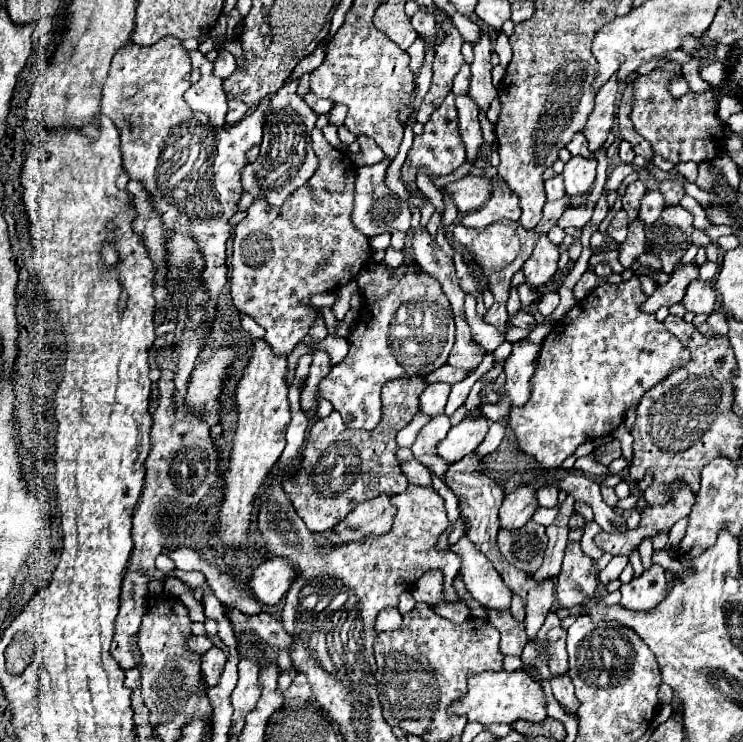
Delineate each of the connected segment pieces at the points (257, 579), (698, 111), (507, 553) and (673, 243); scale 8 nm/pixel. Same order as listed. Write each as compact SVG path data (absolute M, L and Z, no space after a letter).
M283 558L265 560L263 564L259 564L253 570L253 574L249 578L251 594L255 596L257 602L261 602L265 606L273 606L283 598L283 594L291 586L295 574L297 574L295 568Z
M669 62L663 70L653 70L645 76L637 76L633 80L633 108L631 122L635 130L651 142L653 152L661 154L671 164L679 162L711 162L721 154L723 146L723 122L717 116L717 104L713 102L713 88L705 94L695 96L693 92L685 94L679 100L673 100L667 92L667 84L671 76L679 74L681 66L677 62Z
M529 520L519 530L501 528L497 532L497 548L503 554L503 558L515 568L529 574L533 574L541 566L545 546L547 546L545 526L533 520Z
M665 206L661 216L645 226L649 250L663 262L663 272L671 274L679 258L691 246L693 216L683 206Z

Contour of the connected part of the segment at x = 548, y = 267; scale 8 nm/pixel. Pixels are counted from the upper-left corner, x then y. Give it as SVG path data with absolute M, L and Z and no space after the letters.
M542 235L522 268L531 290L539 292L537 288L545 286L553 278L553 274L557 272L559 256L557 246L546 235Z

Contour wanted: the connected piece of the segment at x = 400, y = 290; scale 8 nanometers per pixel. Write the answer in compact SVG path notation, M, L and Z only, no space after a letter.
M377 264L375 270L359 272L357 282L365 300L359 312L361 318L357 320L349 336L349 354L321 380L319 396L333 404L333 408L341 414L343 422L349 428L373 430L381 420L381 386L395 378L425 376L435 368L443 366L455 342L455 324L451 304L443 294L441 284L423 270L417 270L409 264L401 264L395 272L389 272L383 264Z

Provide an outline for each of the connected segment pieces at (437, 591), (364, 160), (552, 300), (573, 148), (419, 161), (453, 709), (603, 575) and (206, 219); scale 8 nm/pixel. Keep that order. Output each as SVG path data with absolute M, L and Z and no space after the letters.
M427 572L419 582L413 584L411 594L415 602L443 602L443 576L441 572Z
M357 136L357 142L361 146L361 152L357 154L351 154L351 160L357 168L361 166L369 166L369 164L375 164L375 162L381 162L385 158L384 152L371 140L371 138L365 138L365 136Z
M551 292L551 294L545 294L545 296L541 298L541 302L537 304L537 308L539 308L539 312L541 312L543 316L549 316L549 314L557 308L557 304L559 304L559 294L557 294L557 292Z
M583 132L575 134L575 138L573 138L573 140L567 144L567 150L571 152L571 156L594 158L594 154L587 150L587 144L585 144L585 136L583 136Z
M449 92L443 104L431 114L429 122L423 128L423 134L413 136L413 146L409 150L407 162L415 168L427 166L431 170L431 178L441 174L455 172L465 162L465 150L459 136L459 120L457 120L457 106L455 106L455 94Z
M523 670L517 672L481 672L475 676L469 676L469 690L461 700L455 700L455 704L449 706L451 714L467 716L469 722L479 724L513 724L515 720L529 720L529 722L541 722L547 718L545 712L545 694L543 688Z
M615 556L601 572L599 572L599 582L601 584L609 584L611 580L617 580L621 570L627 566L629 560L625 560L625 556Z
M167 36L155 46L139 46L139 44L125 44L115 52L109 68L109 78L103 84L103 100L101 112L113 120L117 130L121 132L121 154L123 154L123 168L129 178L143 182L149 190L155 210L163 216L165 230L181 230L185 234L193 234L199 250L205 258L203 270L203 286L207 288L208 308L214 308L221 296L221 290L227 282L227 266L225 266L225 242L231 236L229 218L237 212L239 198L243 194L241 188L241 172L247 164L247 152L261 142L263 132L263 110L269 106L271 96L265 96L257 110L245 116L239 124L229 128L211 128L207 124L207 116L195 116L187 108L183 100L185 90L191 86L185 82L185 76L191 72L191 58L189 52L183 48L181 40Z

